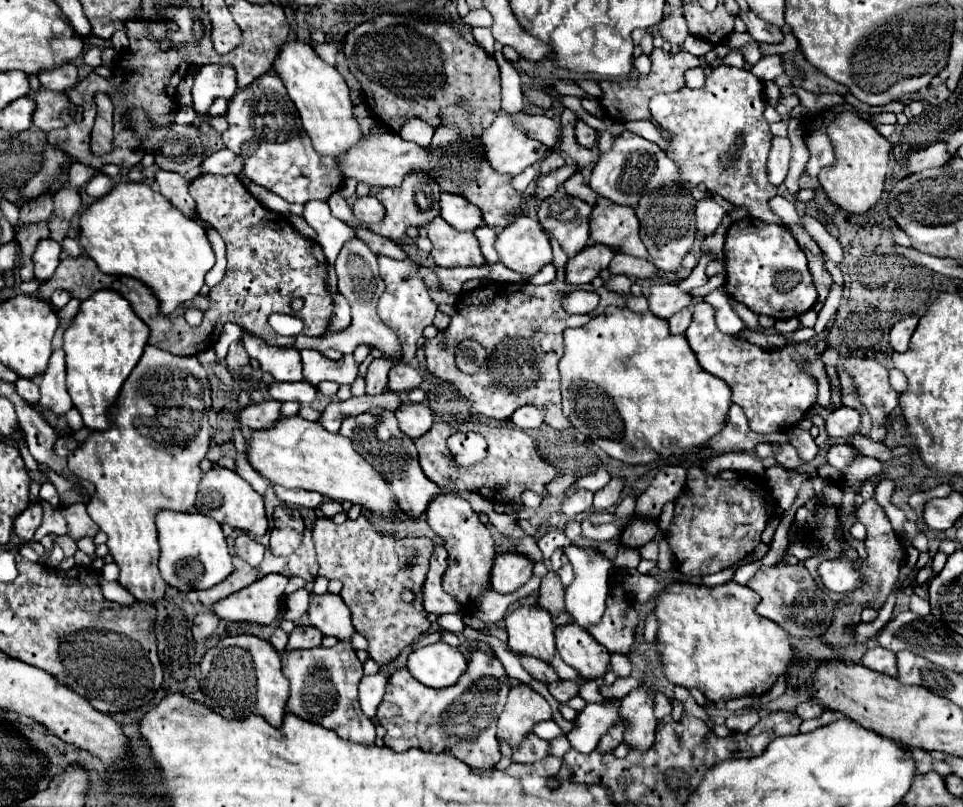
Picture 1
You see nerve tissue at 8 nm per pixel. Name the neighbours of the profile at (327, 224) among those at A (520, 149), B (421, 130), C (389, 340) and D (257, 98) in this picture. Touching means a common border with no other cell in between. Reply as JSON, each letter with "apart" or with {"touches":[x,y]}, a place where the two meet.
{"A":"apart","B":"apart","C":{"touches":[341,248]},"D":{"touches":[314,200]}}

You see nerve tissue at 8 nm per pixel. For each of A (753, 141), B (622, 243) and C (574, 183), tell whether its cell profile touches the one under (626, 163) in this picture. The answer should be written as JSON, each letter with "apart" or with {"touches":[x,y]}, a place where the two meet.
{"A":{"touches":[679,170]},"B":{"touches":[615,203]},"C":{"touches":[592,190]}}

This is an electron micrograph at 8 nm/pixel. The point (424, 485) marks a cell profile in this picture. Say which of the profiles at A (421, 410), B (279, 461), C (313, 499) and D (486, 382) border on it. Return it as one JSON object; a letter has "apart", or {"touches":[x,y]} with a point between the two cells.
{"A":{"touches":[401,429]},"B":{"touches":[370,464]},"C":"apart","D":"apart"}

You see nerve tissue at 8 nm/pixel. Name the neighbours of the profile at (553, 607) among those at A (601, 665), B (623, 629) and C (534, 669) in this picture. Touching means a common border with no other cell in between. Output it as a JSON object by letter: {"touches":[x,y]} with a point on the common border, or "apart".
{"A":{"touches":[563,625]},"B":"apart","C":"apart"}

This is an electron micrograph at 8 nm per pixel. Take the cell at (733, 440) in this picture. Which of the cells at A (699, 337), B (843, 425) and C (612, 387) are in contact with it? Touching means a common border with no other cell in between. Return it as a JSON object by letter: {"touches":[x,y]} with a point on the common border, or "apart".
{"A":{"touches":[749,426]},"B":"apart","C":{"touches":[715,435]}}

